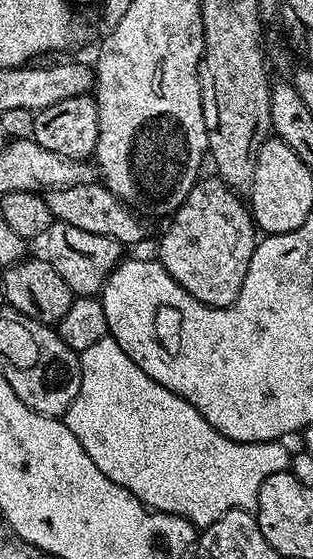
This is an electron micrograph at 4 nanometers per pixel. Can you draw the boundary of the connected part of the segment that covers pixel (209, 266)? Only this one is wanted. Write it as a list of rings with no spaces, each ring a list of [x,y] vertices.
[[[212,177],[204,178],[196,182],[195,188],[189,193],[189,197],[170,216],[167,232],[159,239],[158,262],[163,268],[197,301],[201,301],[206,307],[228,307],[235,303],[241,293],[241,285],[245,285],[245,273],[249,273],[249,261],[255,252],[257,242],[257,228],[248,204],[243,203],[238,194],[232,191],[222,179]]]

